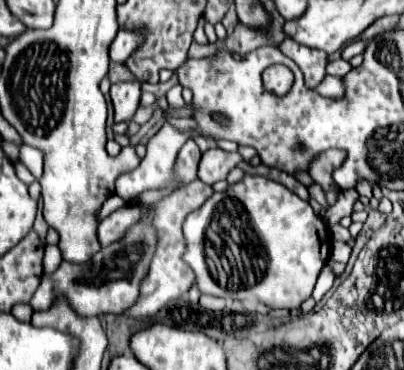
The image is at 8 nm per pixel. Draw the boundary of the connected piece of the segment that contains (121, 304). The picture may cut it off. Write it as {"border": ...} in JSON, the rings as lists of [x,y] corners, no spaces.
{"border":[[[148,221],[134,225],[120,243],[112,243],[106,249],[100,249],[88,263],[68,263],[62,265],[54,273],[42,275],[42,281],[36,293],[30,299],[30,307],[34,311],[46,311],[52,307],[54,299],[62,297],[66,303],[84,317],[106,315],[106,313],[122,313],[138,299],[138,285],[148,271],[148,263],[154,255],[156,233]]]}

